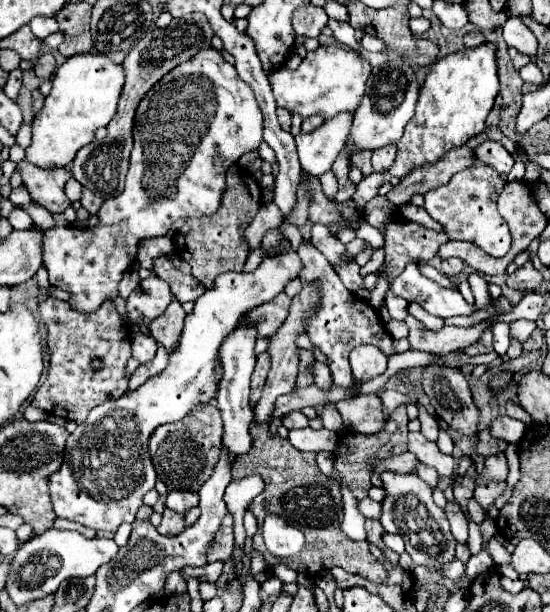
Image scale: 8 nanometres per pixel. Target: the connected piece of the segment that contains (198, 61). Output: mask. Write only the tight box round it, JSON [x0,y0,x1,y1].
[44,47,262,313]

